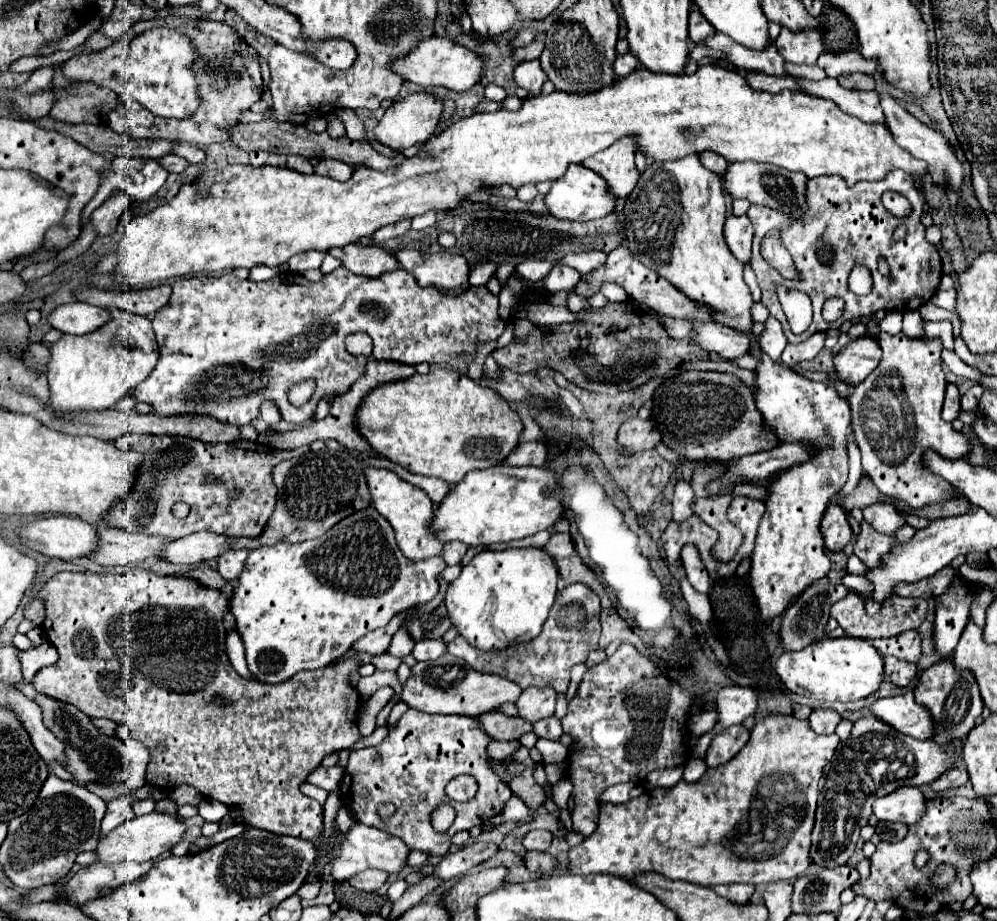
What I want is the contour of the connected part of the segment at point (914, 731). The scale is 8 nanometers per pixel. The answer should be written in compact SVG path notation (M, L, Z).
M912 692L876 698L870 704L870 710L876 718L906 736L916 740L928 740L932 736L932 716L928 710L916 704Z

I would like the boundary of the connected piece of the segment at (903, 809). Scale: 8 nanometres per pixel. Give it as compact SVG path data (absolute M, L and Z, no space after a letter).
M902 786L900 790L886 794L884 798L876 798L874 814L878 820L904 822L910 826L910 824L916 824L924 816L924 802L926 800L920 788Z

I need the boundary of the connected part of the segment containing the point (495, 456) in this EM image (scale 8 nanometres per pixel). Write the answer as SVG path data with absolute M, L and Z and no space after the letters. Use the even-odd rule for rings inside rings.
M438 368L430 370L428 374L416 372L412 378L384 382L372 388L358 406L356 430L366 442L370 442L370 448L378 456L410 470L412 474L434 476L448 484L456 484L470 470L500 466L502 460L516 448L522 422L520 416L508 406L508 402L492 388L480 386L480 382L474 382L456 370Z

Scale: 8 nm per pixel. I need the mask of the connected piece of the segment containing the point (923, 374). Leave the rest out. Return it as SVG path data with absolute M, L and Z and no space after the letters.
M880 332L878 338L884 352L882 362L864 382L854 386L854 392L848 398L854 438L862 452L866 476L884 496L902 500L914 510L960 496L954 486L932 474L922 464L926 450L934 450L948 460L964 458L970 450L966 436L956 432L952 424L944 422L940 416L946 390L946 376L940 360L940 338L914 340L902 332L896 336Z

